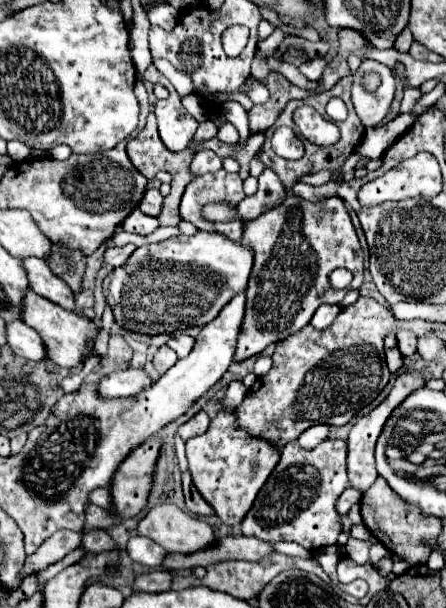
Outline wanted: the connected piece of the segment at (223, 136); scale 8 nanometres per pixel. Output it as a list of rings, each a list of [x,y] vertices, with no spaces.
[[[226,122],[219,127],[217,138],[226,144],[235,144],[238,141],[239,133],[230,122]]]

